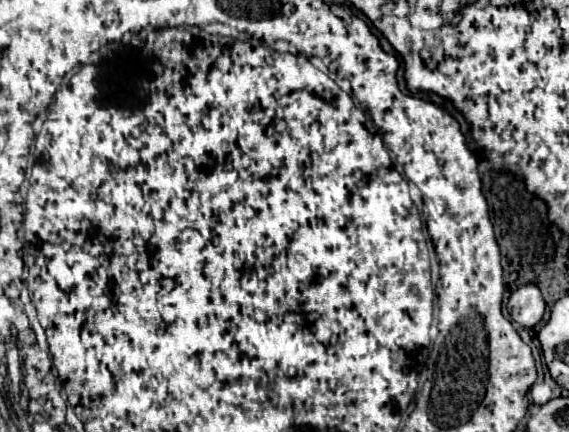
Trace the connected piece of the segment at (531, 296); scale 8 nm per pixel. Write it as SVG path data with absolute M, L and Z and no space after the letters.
M536 284L520 286L508 300L508 312L514 322L524 328L534 328L544 318L546 302Z

